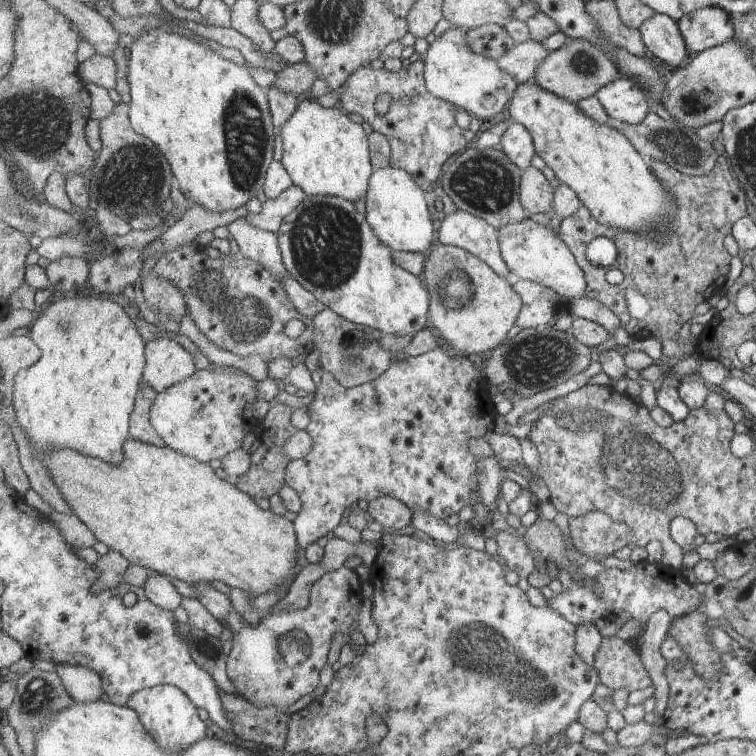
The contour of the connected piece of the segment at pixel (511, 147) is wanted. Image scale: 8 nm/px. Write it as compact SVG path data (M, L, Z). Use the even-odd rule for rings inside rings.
M513 122L505 132L500 149L522 171L531 167L531 160L535 154L537 155L532 134L525 126L516 122Z

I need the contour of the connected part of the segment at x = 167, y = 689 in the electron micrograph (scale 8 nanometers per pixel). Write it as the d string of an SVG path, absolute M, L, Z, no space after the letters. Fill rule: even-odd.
M159 685L155 688L141 690L129 700L128 706L136 710L145 730L165 751L185 752L199 740L207 738L209 723L203 722L203 718L199 716L199 708L185 692L175 686Z

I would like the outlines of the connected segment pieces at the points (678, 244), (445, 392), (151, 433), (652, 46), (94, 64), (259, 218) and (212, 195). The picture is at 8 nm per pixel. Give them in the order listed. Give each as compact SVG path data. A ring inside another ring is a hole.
M718 152L711 170L702 176L684 175L659 160L652 164L652 172L675 196L676 201L675 232L672 238L665 238L665 244L605 226L593 218L585 205L577 214L561 221L559 236L584 269L589 284L588 297L605 304L616 313L623 322L623 328L633 338L652 337L665 342L665 334L679 334L679 330L682 330L669 316L674 313L675 316L681 314L683 318L685 312L685 320L689 320L694 315L695 306L707 301L726 282L729 254L723 250L721 238L730 234L729 228L732 228L731 224L737 218L746 216L747 202L736 178L729 174L727 158L721 152ZM599 237L609 238L617 246L620 258L613 267L595 266L588 260L587 248ZM613 269L618 269L624 275L624 282L618 286L611 284L607 278Z
M442 344L437 345L433 350L429 350L420 356L414 358L406 357L405 360L393 362L391 369L387 370L385 374L379 376L375 381L364 383L355 388L343 388L331 372L323 369L322 379L316 386L315 397L308 405L309 414L311 414L311 423L307 428L307 432L309 432L309 436L313 438L314 446L305 458L290 461L284 472L286 484L299 493L302 500L301 513L294 521L300 545L300 559L297 560L297 572L295 572L293 580L287 582L285 588L281 588L281 592L267 592L267 594L263 594L254 599L252 598L251 600L253 600L255 608L262 613L266 613L271 608L278 606L282 601L287 601L292 598L290 593L293 588L293 582L297 579L301 570L308 564L307 556L305 556L307 546L311 546L311 544L315 543L318 544L319 540L327 536L329 532L333 533L333 530L335 530L337 526L340 526L346 521L346 516L350 512L350 509L356 506L361 499L367 499L368 502L371 502L373 499L378 499L379 497L397 498L397 500L401 500L403 504L407 504L415 513L425 512L425 514L433 514L433 516L437 516L437 518L441 519L449 518L449 516L453 516L454 514L458 514L465 519L468 515L474 513L472 508L477 502L477 494L481 493L481 484L479 484L481 468L479 468L480 459L469 452L469 440L471 440L471 438L481 438L481 436L493 432L495 428L495 415L497 412L492 402L492 397L489 395L489 384L489 381L483 374L482 366L479 361L468 359L468 357L458 354Z
M145 386L137 398L136 408L132 415L130 424L130 435L141 442L154 446L166 446L165 440L156 432L152 426L150 413L153 402L157 399L158 393L155 389Z
M656 13L640 30L649 53L665 66L673 69L681 62L686 62L687 56L691 56L681 37L679 26L665 14Z
M95 53L80 65L80 77L86 84L95 84L107 91L117 88L117 66L109 56Z
M296 187L283 192L279 198L268 199L260 212L257 214L249 213L244 219L261 230L279 234L285 218L301 204L304 197L306 195L303 195L301 188Z
M158 27L152 31L144 29L141 36L134 40L127 58L128 84L130 89L130 121L137 133L147 136L163 153L169 162L173 175L180 185L180 191L190 199L191 204L198 203L205 206L211 212L225 213L238 210L246 206L251 198L257 198L264 194L264 185L268 176L269 168L275 156L275 133L277 129L273 124L272 110L270 109L270 90L259 86L257 80L251 76L247 68L237 66L231 60L225 60L221 54L213 52L209 46L195 42L187 36L181 36L177 32L169 32L166 27Z

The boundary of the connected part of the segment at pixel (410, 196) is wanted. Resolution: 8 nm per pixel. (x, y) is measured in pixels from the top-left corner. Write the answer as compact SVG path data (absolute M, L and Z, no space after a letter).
M392 166L375 171L365 201L369 225L392 251L427 254L429 248L433 249L435 226L431 220L429 204L425 200L424 189L409 172Z

